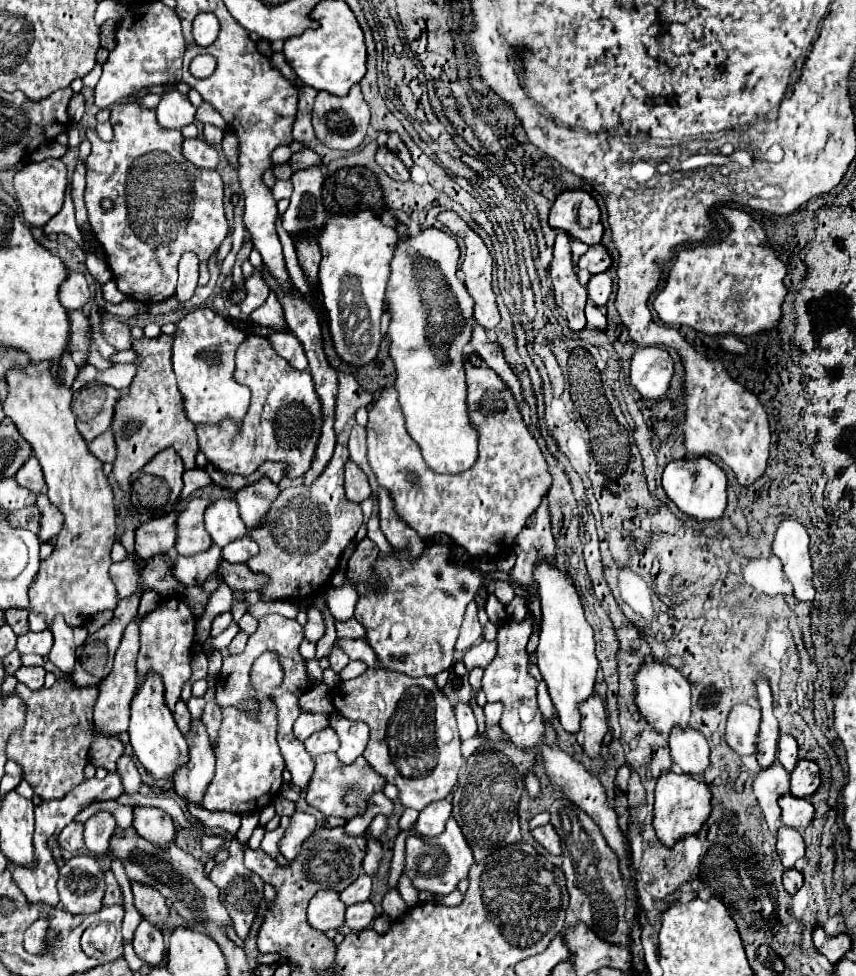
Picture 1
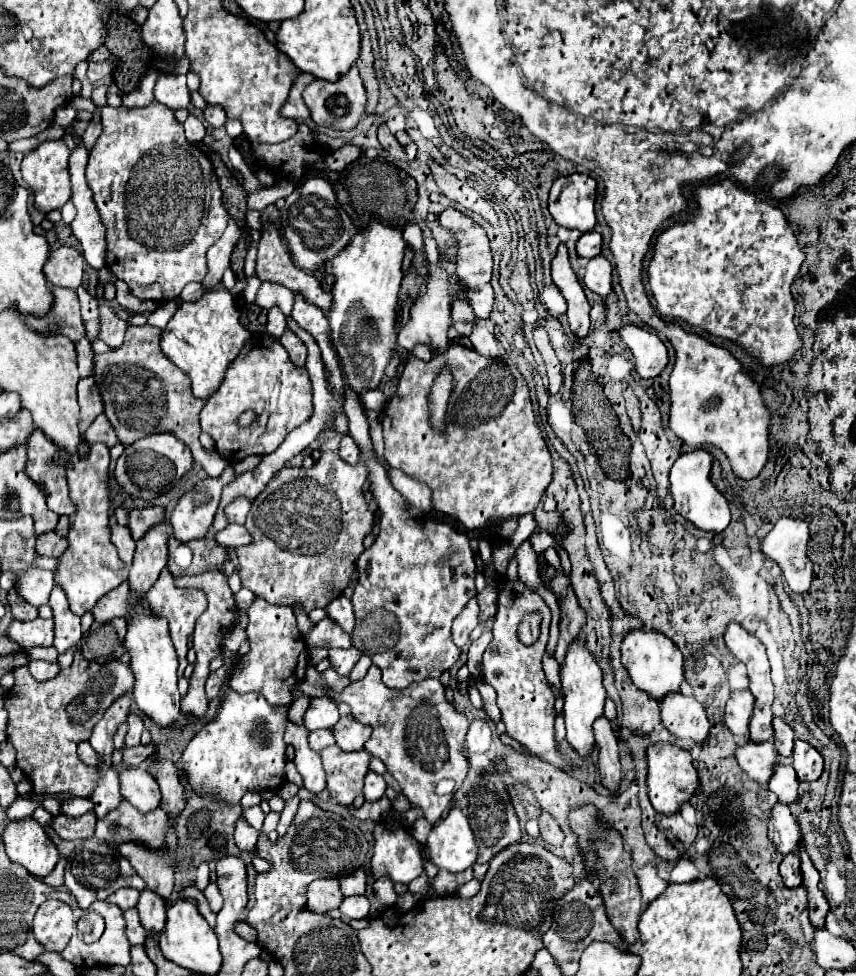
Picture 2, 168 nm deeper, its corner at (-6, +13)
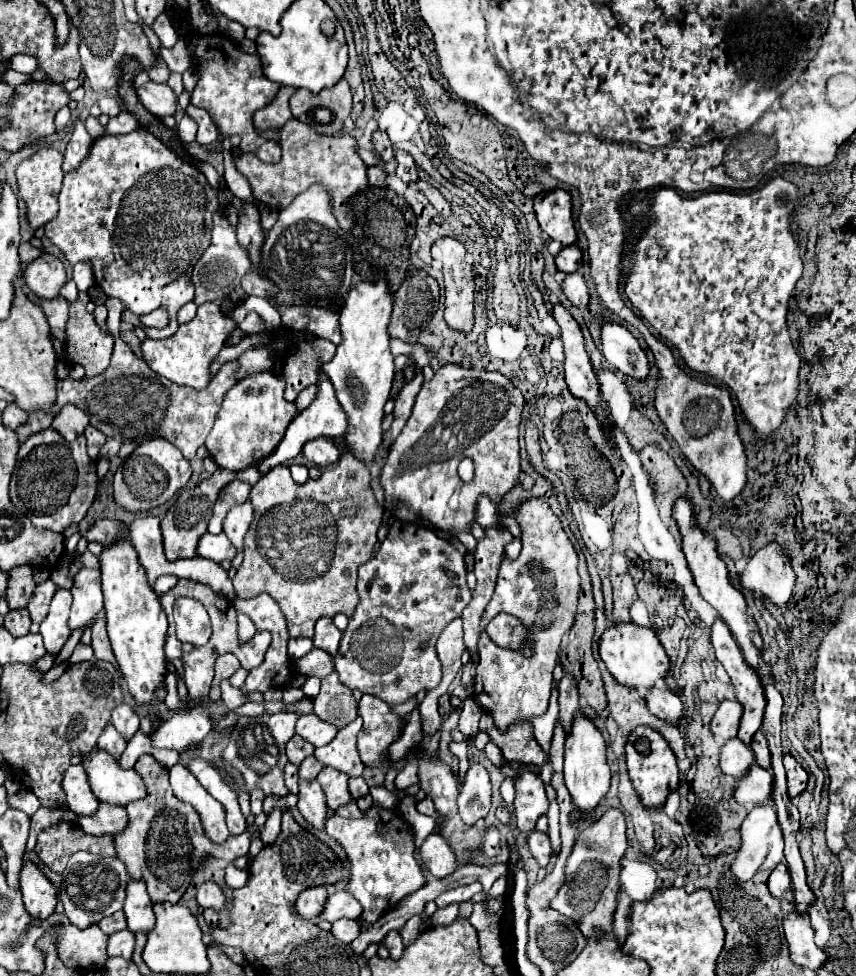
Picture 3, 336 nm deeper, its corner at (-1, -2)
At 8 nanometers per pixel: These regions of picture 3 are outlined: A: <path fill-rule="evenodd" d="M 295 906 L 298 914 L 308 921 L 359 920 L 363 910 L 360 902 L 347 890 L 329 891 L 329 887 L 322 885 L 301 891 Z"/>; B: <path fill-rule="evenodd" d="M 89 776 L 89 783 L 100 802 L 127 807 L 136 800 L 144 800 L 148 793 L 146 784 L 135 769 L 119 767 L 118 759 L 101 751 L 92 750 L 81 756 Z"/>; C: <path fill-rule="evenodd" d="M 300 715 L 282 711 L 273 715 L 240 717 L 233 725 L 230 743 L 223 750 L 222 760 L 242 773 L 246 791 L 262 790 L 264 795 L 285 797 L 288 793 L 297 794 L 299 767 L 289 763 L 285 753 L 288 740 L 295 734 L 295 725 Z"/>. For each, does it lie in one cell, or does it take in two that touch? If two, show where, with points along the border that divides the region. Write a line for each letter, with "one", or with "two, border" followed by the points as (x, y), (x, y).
A: two, border (330, 891), (324, 905), (318, 918)
B: one
C: two, border (288, 761), (283, 770), (283, 783), (289, 792)

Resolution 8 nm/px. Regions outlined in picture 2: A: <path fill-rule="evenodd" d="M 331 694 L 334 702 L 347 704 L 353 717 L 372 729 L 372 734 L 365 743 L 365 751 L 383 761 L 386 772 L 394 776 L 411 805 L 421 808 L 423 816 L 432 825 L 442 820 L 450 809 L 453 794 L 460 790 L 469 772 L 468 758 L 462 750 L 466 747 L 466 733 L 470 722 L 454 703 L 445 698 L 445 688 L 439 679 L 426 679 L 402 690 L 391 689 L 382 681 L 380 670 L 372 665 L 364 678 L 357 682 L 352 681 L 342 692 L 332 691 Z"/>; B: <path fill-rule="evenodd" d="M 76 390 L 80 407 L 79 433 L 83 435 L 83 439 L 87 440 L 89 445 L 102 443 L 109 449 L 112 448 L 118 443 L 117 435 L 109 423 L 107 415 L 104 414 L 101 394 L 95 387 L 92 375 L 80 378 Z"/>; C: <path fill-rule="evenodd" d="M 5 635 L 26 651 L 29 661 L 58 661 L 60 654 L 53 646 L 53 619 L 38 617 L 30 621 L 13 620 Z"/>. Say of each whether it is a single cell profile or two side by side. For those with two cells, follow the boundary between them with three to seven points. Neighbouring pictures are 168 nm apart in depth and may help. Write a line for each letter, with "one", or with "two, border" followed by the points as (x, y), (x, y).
A: one
B: two, border (103, 413), (99, 413), (92, 420), (83, 435)
C: two, border (52, 645), (33, 646), (25, 650)

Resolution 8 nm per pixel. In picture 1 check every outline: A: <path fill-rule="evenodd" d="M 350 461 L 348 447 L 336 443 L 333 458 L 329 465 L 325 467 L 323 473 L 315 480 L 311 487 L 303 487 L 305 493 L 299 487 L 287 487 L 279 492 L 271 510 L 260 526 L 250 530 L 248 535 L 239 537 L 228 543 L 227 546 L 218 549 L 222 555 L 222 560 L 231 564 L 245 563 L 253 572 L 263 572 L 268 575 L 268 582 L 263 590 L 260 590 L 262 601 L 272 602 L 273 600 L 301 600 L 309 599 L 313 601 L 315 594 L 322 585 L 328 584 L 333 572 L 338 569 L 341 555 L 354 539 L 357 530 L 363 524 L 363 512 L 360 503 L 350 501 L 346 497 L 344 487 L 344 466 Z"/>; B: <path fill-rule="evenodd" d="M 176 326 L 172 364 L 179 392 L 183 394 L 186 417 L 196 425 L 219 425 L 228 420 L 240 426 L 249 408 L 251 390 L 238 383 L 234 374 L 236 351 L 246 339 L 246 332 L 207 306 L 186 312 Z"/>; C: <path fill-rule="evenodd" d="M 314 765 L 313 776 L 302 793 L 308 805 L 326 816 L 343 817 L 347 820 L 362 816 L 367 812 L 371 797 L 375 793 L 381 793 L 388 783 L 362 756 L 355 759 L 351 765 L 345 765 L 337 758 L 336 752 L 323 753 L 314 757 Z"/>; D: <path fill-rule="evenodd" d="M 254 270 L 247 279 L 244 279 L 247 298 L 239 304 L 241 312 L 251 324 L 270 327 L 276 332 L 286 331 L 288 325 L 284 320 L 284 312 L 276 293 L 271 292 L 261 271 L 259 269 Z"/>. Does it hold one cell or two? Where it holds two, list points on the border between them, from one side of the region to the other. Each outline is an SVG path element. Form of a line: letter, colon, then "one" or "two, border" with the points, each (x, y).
A: two, border (249, 533), (258, 547), (258, 552), (245, 563)
B: one
C: one
D: two, border (272, 292), (260, 306), (249, 314), (248, 318)

